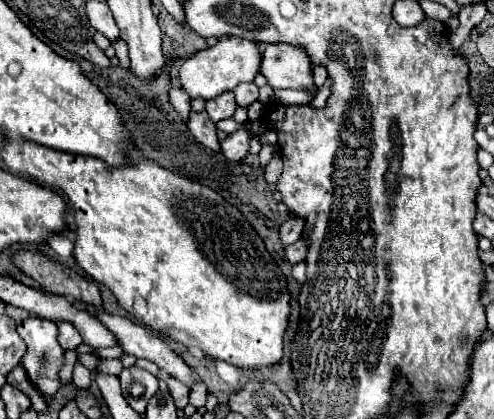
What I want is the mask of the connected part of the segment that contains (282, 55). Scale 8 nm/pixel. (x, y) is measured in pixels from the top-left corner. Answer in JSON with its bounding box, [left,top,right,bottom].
[262,44,318,92]

